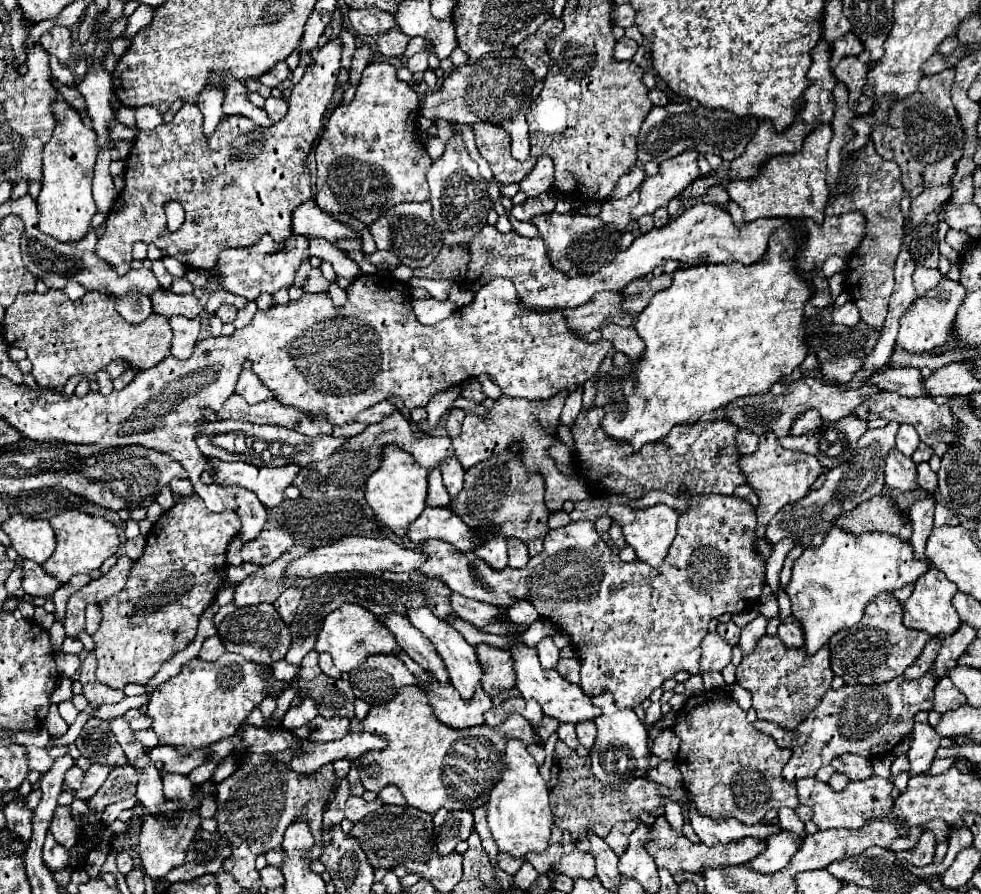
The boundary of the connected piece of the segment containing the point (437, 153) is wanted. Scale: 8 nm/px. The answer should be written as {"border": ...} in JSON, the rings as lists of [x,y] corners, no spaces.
{"border":[[[432,137],[428,143],[426,143],[426,149],[428,149],[428,155],[436,161],[436,159],[440,159],[442,157],[442,153],[444,153],[444,143],[438,139],[438,137]]]}

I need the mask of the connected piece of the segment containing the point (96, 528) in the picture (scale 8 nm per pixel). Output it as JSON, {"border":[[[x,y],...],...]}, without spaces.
{"border":[[[62,511],[56,517],[50,519],[50,525],[56,535],[56,549],[54,553],[46,559],[42,569],[58,579],[60,583],[66,583],[72,575],[76,573],[90,573],[92,569],[98,569],[110,555],[116,553],[120,545],[118,529],[110,521],[94,515],[86,515],[82,511]]]}

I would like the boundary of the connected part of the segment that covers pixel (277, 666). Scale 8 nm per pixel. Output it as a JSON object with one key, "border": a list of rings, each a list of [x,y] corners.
{"border":[[[284,659],[272,663],[270,669],[272,669],[272,675],[274,675],[276,679],[282,679],[282,681],[290,681],[292,677],[298,675],[298,665],[290,665],[290,663],[284,661]]]}

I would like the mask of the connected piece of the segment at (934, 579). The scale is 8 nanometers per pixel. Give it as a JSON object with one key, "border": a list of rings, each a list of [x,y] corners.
{"border":[[[930,567],[930,571],[916,581],[912,595],[904,603],[904,625],[910,629],[926,631],[930,635],[942,635],[942,637],[954,635],[960,627],[958,613],[952,607],[952,597],[956,595],[956,591],[958,587],[952,581],[948,581],[942,571],[938,571],[936,567]]]}

